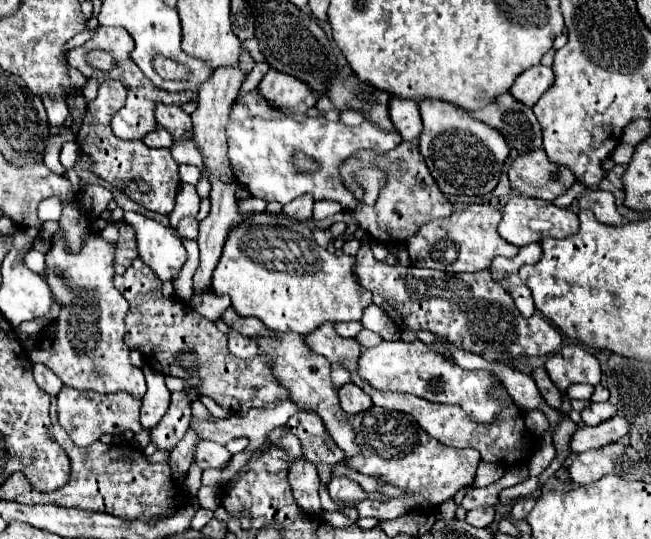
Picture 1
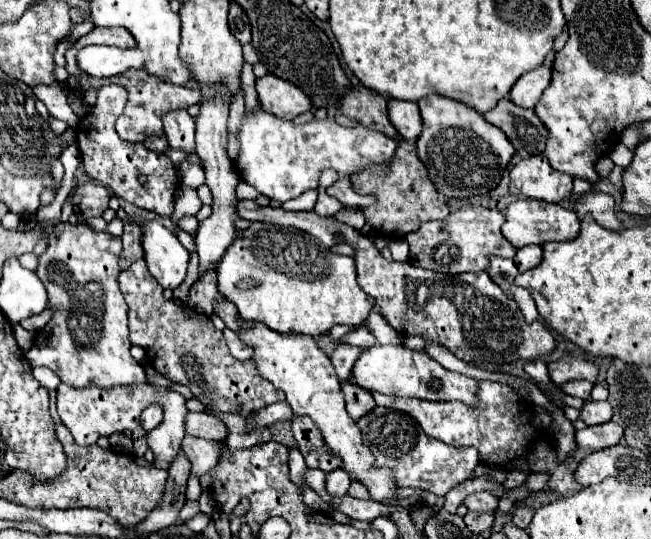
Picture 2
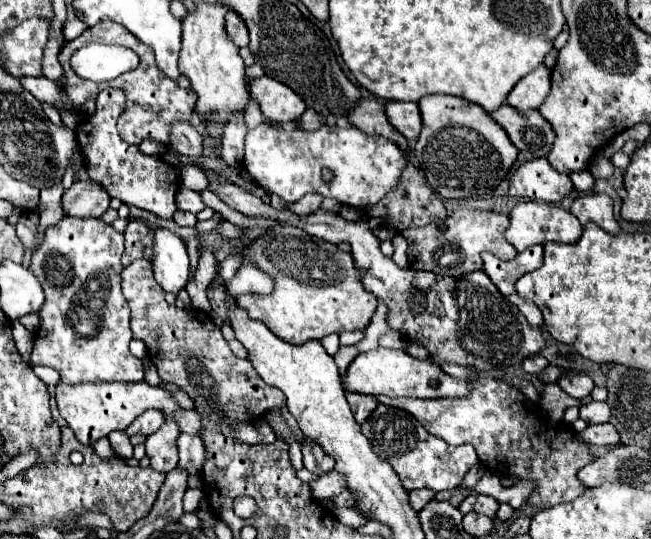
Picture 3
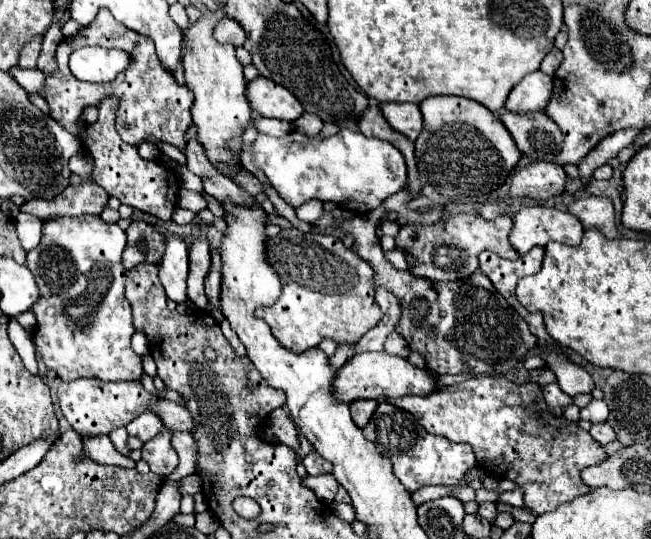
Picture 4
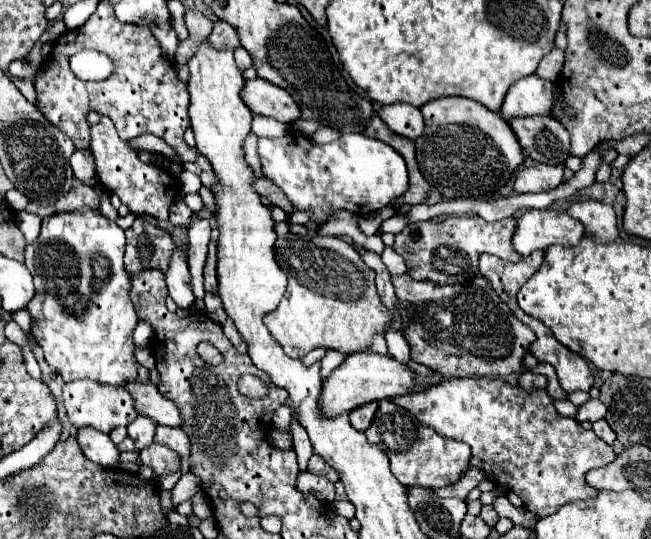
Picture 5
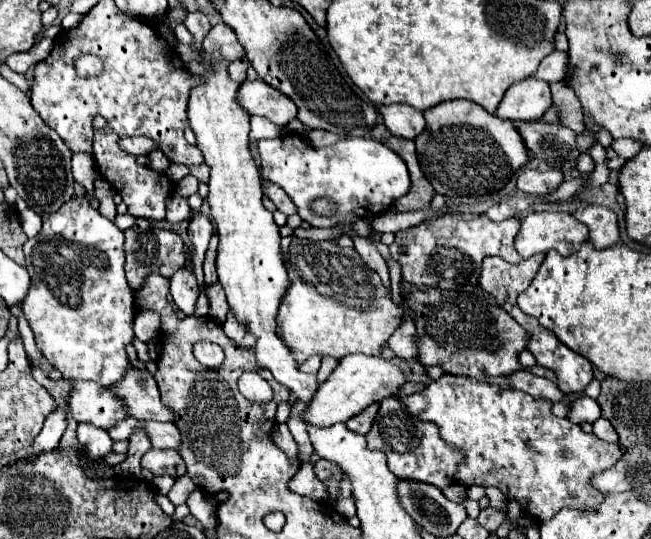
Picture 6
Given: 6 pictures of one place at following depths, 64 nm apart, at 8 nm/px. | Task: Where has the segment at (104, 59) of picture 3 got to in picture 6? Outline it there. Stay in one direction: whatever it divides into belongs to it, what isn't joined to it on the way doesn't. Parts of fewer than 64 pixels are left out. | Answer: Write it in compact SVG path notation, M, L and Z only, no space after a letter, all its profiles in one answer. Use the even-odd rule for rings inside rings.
M82 54L76 58L76 72L82 78L92 78L92 76L100 76L104 70L102 60L98 60L98 56L94 54Z

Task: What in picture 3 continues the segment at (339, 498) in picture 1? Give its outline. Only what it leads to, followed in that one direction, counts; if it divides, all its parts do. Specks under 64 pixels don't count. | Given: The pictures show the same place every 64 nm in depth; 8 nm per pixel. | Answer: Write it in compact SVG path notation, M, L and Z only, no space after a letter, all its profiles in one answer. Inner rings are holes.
M332 470L332 472L328 472L328 474L322 474L316 482L312 482L310 484L310 488L312 488L312 494L316 496L316 498L334 498L334 496L338 496L342 490L346 490L346 478L340 474L340 472L336 472L336 470Z

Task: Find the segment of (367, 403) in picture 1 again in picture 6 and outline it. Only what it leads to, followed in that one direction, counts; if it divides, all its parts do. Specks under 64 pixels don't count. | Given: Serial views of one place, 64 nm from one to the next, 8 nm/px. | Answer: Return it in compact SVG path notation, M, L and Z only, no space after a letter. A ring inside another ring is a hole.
M372 404L372 406L364 408L360 414L352 416L346 424L348 424L348 428L352 428L352 432L366 434L370 430L370 426L372 426L372 420L374 420L376 412L378 412L378 404Z

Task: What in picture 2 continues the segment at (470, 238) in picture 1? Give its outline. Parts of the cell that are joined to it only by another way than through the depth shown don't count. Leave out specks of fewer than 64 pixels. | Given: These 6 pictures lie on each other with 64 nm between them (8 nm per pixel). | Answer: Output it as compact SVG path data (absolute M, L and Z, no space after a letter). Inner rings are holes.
M464 206L444 220L426 222L416 232L410 232L406 236L406 242L410 244L408 262L442 274L486 270L490 264L488 256L494 254L502 258L512 258L516 254L516 248L500 232L502 224L504 216L500 210L490 210L484 206Z

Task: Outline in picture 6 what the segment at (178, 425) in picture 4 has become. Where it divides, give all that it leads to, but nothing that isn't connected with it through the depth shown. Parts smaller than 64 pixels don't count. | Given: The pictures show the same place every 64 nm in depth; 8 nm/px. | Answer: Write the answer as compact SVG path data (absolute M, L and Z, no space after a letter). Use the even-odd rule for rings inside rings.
M132 368L132 372L128 372L128 376L124 376L124 380L120 380L120 384L114 384L110 388L116 388L116 392L120 392L120 396L124 396L124 400L128 400L128 414L132 418L156 420L156 422L174 422L174 412L160 400L156 380L150 372L140 372L136 368Z

